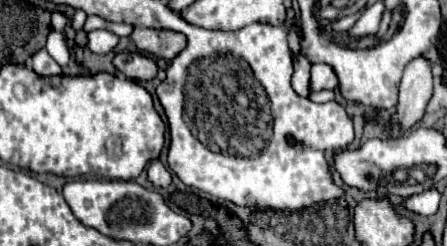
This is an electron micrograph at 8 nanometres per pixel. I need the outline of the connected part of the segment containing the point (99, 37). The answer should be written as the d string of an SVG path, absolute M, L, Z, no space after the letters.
M90 30L88 32L88 50L94 54L108 54L118 44L118 36L110 30Z

